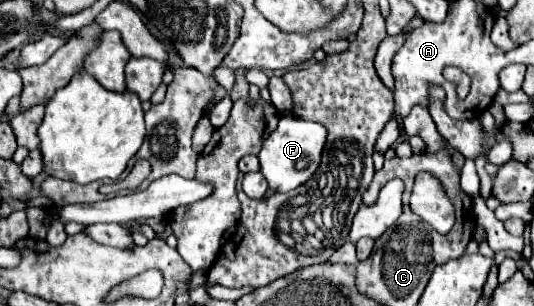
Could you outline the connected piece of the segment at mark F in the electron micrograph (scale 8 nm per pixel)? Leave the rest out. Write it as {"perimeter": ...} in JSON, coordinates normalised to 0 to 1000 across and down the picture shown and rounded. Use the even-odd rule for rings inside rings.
{"perimeter":[[[552,376],[526,382],[519,422],[496,454],[493,487],[485,493],[489,565],[496,572],[504,618],[519,631],[537,631],[567,605],[597,552],[609,461],[612,461],[612,422],[601,402],[571,395]]]}

